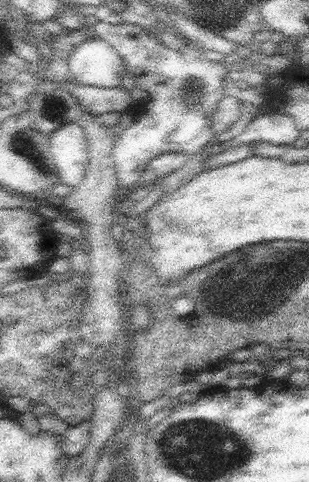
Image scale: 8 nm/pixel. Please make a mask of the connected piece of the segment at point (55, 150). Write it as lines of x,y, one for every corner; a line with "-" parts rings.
78,119
67,122
49,138
49,149
59,168
62,184
77,187
85,177
88,166
88,143

